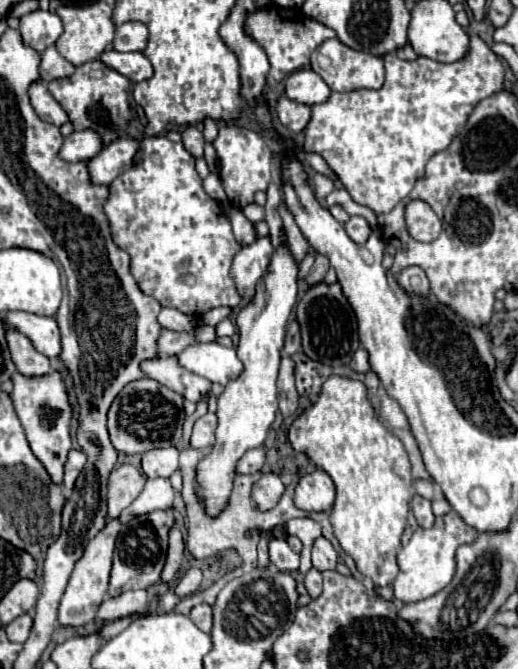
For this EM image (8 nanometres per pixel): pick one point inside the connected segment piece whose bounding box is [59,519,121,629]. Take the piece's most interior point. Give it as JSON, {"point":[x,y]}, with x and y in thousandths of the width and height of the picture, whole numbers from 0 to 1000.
{"point":[172,867]}

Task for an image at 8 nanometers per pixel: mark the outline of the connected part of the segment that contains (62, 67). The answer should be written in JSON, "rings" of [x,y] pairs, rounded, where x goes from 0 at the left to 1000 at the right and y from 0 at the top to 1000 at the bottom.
{"rings":[[[98,67],[83,76],[79,100],[75,100],[83,124],[95,124],[95,121],[118,118],[118,115],[133,115],[133,112],[141,112],[141,106],[145,106],[145,100],[110,79],[106,67]]]}

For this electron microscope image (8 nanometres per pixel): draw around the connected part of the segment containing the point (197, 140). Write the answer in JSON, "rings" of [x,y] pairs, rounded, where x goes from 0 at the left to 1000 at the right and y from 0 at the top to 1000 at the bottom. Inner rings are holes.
{"rings":[[[361,190],[361,193],[353,196],[353,217],[357,217],[357,223],[361,223],[376,238],[388,238],[388,235],[392,235],[396,208],[392,208],[392,199],[380,196],[376,190]]]}

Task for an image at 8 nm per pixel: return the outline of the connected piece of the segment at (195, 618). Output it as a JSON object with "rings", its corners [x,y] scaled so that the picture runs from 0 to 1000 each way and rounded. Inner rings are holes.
{"rings":[[[376,904],[369,910],[369,919],[365,925],[396,946],[407,946],[407,937],[411,937],[411,919],[407,919],[407,907],[403,904]]]}

